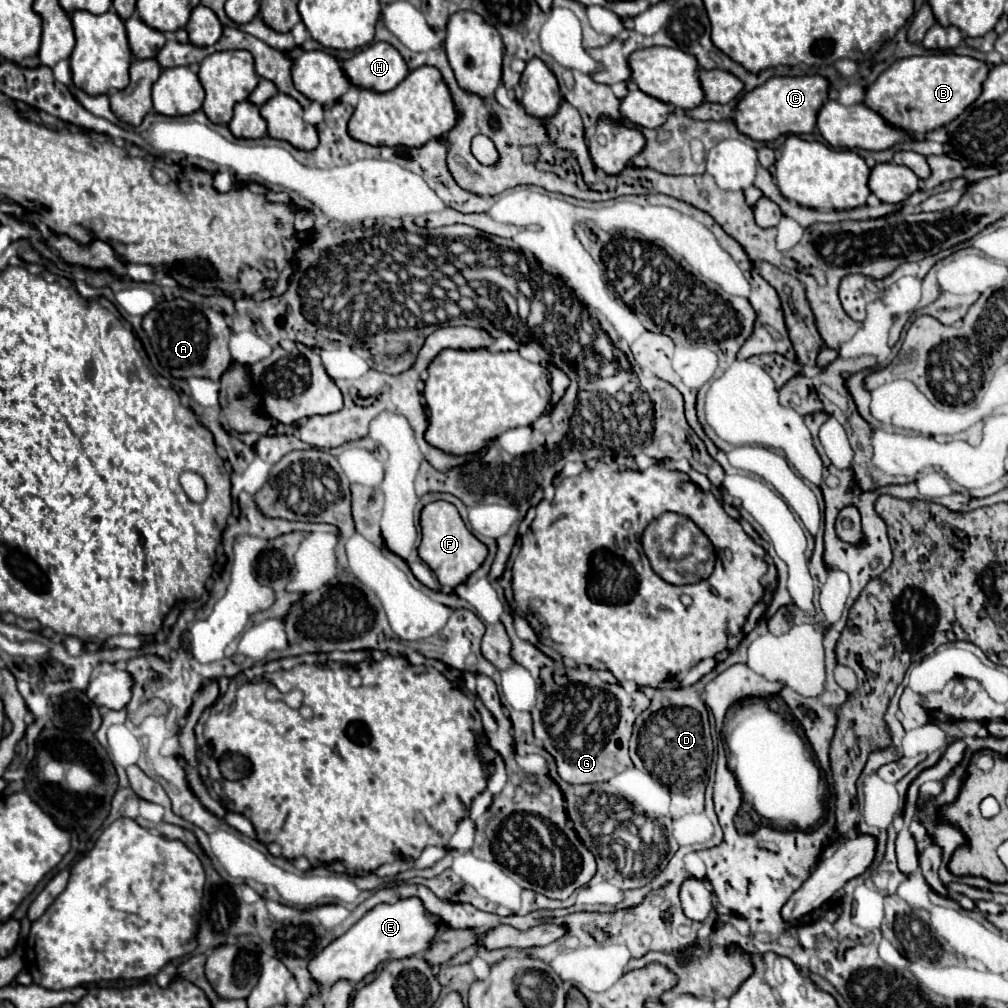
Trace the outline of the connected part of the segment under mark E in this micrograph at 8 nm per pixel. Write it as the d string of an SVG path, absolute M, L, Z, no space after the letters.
M418 898L398 900L392 906L378 904L368 910L346 934L330 942L318 956L314 956L308 964L308 972L312 980L316 980L318 988L330 988L338 980L348 980L356 984L386 960L424 954L438 926L440 924L436 924L436 920L424 910Z

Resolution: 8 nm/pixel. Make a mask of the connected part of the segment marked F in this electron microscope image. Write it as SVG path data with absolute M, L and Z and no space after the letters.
M448 502L428 504L420 514L420 526L422 526L422 544L418 550L420 558L432 568L442 586L456 588L458 584L466 582L468 576L484 564L488 548L466 528L454 504Z

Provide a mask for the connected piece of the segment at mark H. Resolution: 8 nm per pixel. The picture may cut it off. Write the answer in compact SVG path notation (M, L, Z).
M376 42L376 44L368 46L368 48L360 50L350 60L342 62L342 70L348 76L352 86L370 88L374 92L390 92L408 74L408 66L406 66L404 58L400 56L400 52L396 48L392 48L390 44L386 44L386 42Z

